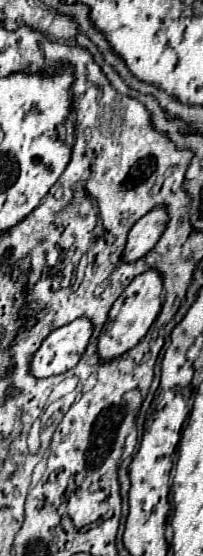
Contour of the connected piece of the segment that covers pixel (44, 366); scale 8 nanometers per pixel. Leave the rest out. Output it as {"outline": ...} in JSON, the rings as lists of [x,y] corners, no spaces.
{"outline":[[[78,318],[54,330],[34,354],[32,374],[36,378],[48,378],[72,370],[84,354],[92,332],[94,324],[90,324],[86,318]]]}

